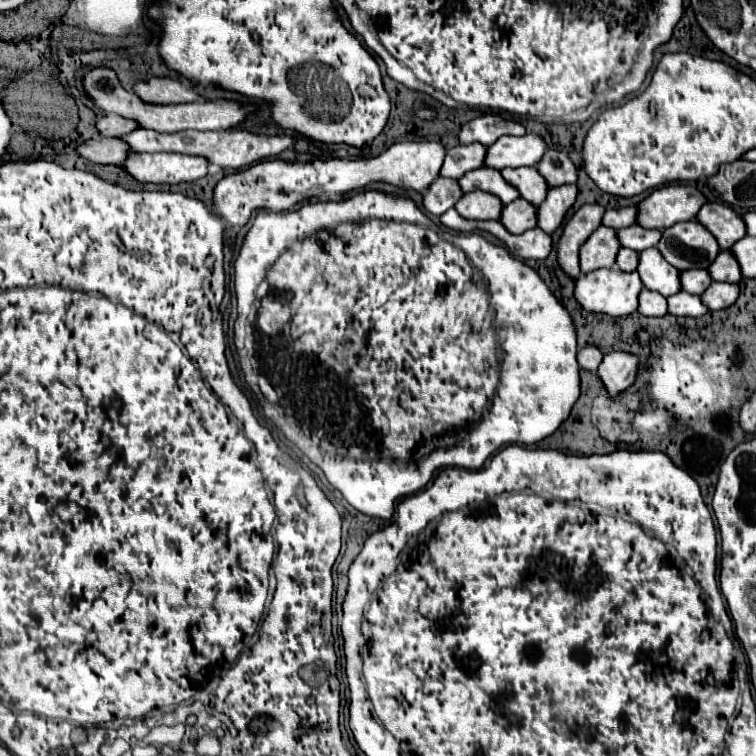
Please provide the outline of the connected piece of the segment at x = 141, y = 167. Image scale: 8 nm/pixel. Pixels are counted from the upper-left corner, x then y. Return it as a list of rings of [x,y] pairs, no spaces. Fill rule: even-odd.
[[[135,154],[129,156],[123,168],[139,182],[151,184],[179,184],[193,182],[207,176],[209,160],[189,154]]]

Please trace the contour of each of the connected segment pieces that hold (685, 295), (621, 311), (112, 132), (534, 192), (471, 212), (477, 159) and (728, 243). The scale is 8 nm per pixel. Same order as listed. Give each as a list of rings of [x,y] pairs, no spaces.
[[[679,292],[675,296],[669,296],[667,300],[669,300],[669,314],[675,316],[703,316],[709,312],[709,308],[701,304],[701,298],[689,292]]]
[[[601,268],[589,272],[585,278],[579,276],[575,284],[575,298],[577,302],[589,310],[589,312],[599,312],[599,314],[609,314],[609,316],[627,316],[637,312],[637,296],[641,292],[641,276],[637,272],[621,272],[617,268]]]
[[[107,114],[97,120],[97,128],[101,136],[125,136],[133,132],[133,128],[137,126],[139,124],[135,120],[125,120],[123,116],[117,116],[117,114]]]
[[[525,166],[525,168],[503,168],[501,170],[503,178],[513,184],[521,198],[529,200],[531,204],[539,206],[541,200],[545,200],[549,186],[545,184],[545,178],[541,174],[537,174],[537,170],[533,166]]]
[[[473,190],[463,194],[463,198],[455,204],[455,210],[463,216],[463,218],[471,218],[471,220],[497,220],[497,216],[501,216],[501,200],[497,200],[497,196],[489,194],[489,192],[481,192],[481,190]]]
[[[459,144],[447,150],[441,176],[447,178],[461,178],[465,172],[481,168],[481,160],[485,160],[487,148],[483,144]]]
[[[707,202],[699,210],[697,220],[717,238],[721,250],[729,250],[737,240],[747,236],[741,216],[721,202]]]

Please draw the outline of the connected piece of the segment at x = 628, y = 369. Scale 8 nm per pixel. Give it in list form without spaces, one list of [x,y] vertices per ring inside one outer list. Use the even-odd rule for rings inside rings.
[[[623,350],[607,352],[597,368],[597,374],[611,396],[617,396],[619,392],[627,390],[635,382],[637,372],[639,372],[639,358]]]

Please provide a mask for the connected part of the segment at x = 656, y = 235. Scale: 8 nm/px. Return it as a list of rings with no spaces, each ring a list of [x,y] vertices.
[[[639,224],[623,228],[617,234],[619,234],[621,246],[637,250],[637,252],[643,252],[643,250],[647,250],[651,246],[657,246],[657,242],[661,240],[661,232],[653,232],[653,230],[641,228]]]

